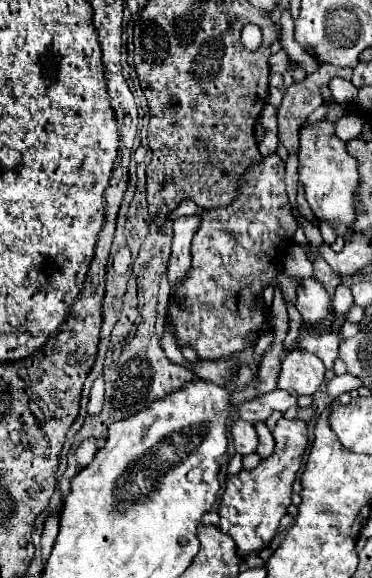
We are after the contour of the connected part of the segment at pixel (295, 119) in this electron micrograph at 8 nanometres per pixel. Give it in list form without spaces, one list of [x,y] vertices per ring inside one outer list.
[[[322,63],[320,69],[312,75],[308,75],[304,81],[300,83],[292,83],[288,89],[286,89],[286,95],[282,99],[282,105],[278,109],[278,141],[288,149],[290,157],[288,157],[288,163],[286,163],[286,189],[288,189],[288,197],[296,197],[296,187],[298,187],[298,131],[300,127],[304,125],[306,117],[322,105],[322,97],[320,97],[320,87],[328,85],[332,77],[344,77],[346,80],[351,80],[353,70],[351,68],[337,68],[328,65],[328,63]]]

